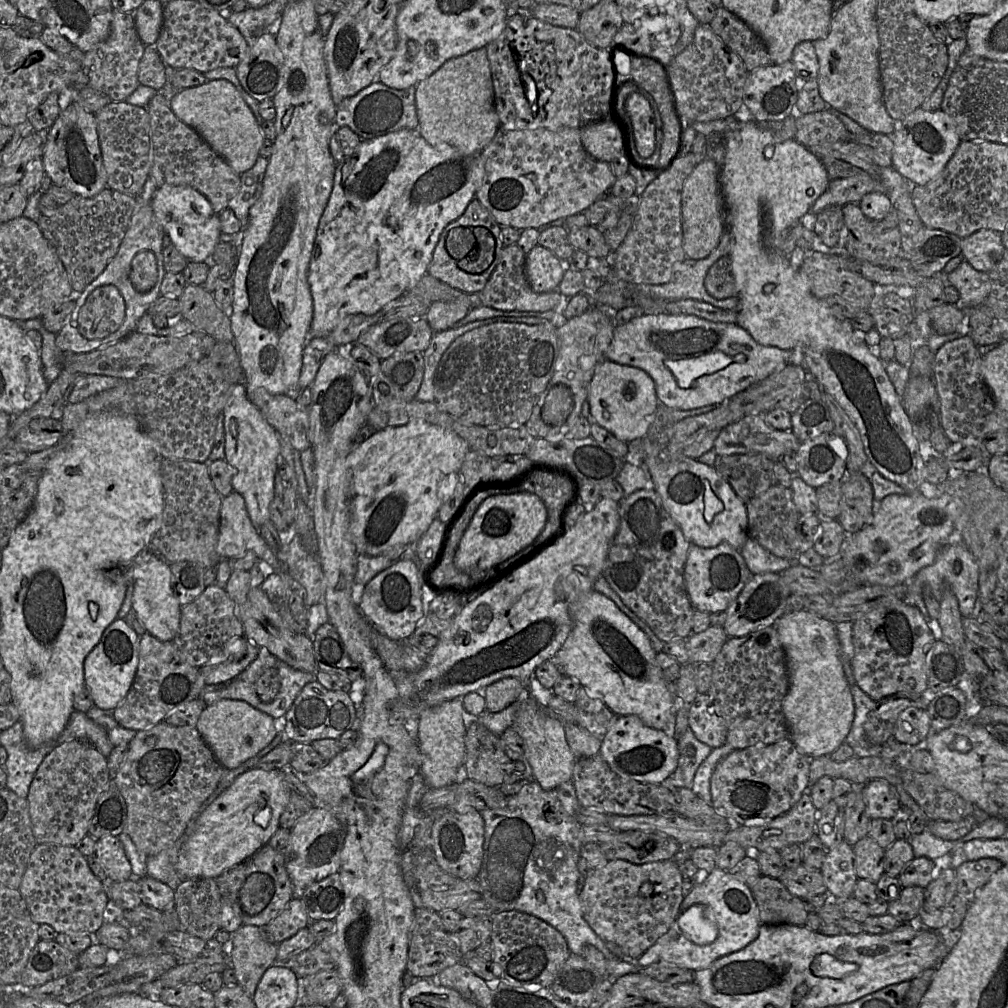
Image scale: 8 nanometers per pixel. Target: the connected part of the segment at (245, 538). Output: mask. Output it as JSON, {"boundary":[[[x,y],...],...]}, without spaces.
{"boundary":[[[232,491],[222,499],[216,550],[222,559],[243,557],[252,551],[259,559],[270,564],[275,572],[289,575],[276,554],[260,536],[249,517],[243,496],[236,491]]]}

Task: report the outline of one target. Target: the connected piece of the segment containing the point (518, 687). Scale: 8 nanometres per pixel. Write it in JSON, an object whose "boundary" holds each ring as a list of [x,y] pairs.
{"boundary":[[[504,678],[496,681],[483,690],[486,702],[486,711],[497,713],[517,700],[523,698],[525,687],[516,678]]]}

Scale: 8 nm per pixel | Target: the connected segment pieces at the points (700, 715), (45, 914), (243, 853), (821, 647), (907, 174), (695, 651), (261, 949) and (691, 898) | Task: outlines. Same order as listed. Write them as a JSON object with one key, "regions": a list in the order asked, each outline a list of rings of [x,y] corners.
{"regions":[[[[698,693],[689,705],[688,726],[694,736],[702,743],[713,748],[726,742],[727,728],[721,717],[721,710],[707,693]]],[[[37,844],[18,890],[32,920],[50,925],[57,933],[93,935],[104,923],[103,912],[109,901],[107,885],[91,872],[86,857],[75,846]]],[[[251,769],[239,775],[197,818],[194,829],[180,848],[174,867],[182,880],[215,879],[225,870],[247,860],[267,845],[280,828],[279,819],[289,798],[290,790],[284,779],[284,769],[265,771]]],[[[806,609],[783,614],[773,625],[785,652],[789,689],[782,701],[788,738],[809,758],[830,756],[851,729],[854,701],[840,659],[835,624]]],[[[917,108],[900,121],[895,121],[893,134],[888,135],[893,141],[892,167],[910,184],[922,186],[936,178],[944,169],[961,140],[959,139],[955,123],[943,111],[924,111]]],[[[712,625],[703,632],[692,633],[686,639],[690,663],[708,663],[712,665],[728,638],[723,627]]],[[[242,925],[230,935],[227,945],[229,965],[234,970],[236,984],[252,999],[262,975],[276,960],[277,944],[270,940],[263,928],[253,925]]],[[[715,867],[702,883],[685,892],[676,924],[635,961],[638,967],[668,964],[692,972],[706,969],[717,959],[753,942],[759,933],[760,920],[751,888]]]]}

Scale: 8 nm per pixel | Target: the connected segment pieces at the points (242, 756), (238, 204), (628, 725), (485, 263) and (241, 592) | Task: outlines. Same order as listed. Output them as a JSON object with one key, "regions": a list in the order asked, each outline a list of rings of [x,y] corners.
{"regions":[[[[224,699],[206,706],[199,716],[196,728],[223,768],[235,769],[275,738],[277,724],[278,721],[273,717],[244,701]]],[[[259,156],[255,165],[240,176],[240,188],[235,197],[229,203],[231,209],[244,229],[249,222],[251,207],[259,200],[263,190],[263,180],[269,160]]],[[[633,714],[616,716],[601,738],[599,754],[619,777],[651,784],[662,784],[678,766],[680,756],[674,737],[647,726]]],[[[460,226],[447,231],[446,250],[457,266],[469,274],[480,274],[492,263],[495,243],[481,226]]],[[[233,571],[225,590],[236,605],[245,637],[259,648],[266,648],[278,660],[296,670],[310,673],[318,671],[314,659],[313,641],[306,634],[294,633],[283,623],[276,607],[261,587],[253,586],[249,571]]]]}

